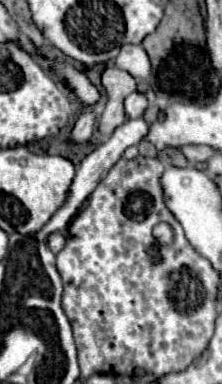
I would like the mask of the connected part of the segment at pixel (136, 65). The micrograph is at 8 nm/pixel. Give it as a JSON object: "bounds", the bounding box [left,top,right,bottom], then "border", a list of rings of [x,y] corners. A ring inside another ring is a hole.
{"bounds":[115,45,151,79],"border":[[[127,45],[123,51],[117,55],[115,65],[127,73],[131,73],[135,79],[147,79],[151,65],[145,49],[141,45]]]}

